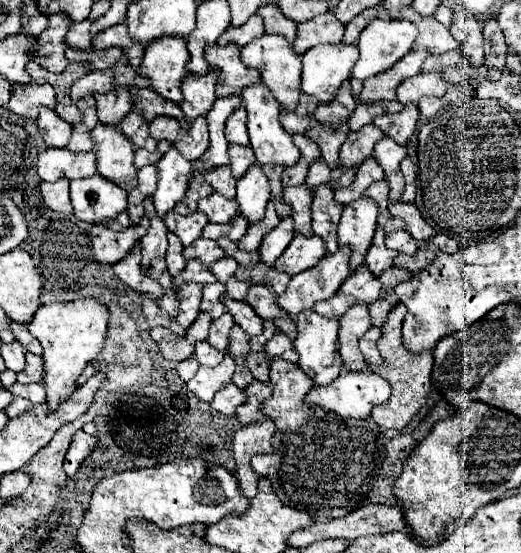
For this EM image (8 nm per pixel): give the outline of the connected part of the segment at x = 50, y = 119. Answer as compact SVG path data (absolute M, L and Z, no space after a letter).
M41 107L37 123L47 147L65 147L69 143L73 127L65 119L61 119L57 111L49 107Z

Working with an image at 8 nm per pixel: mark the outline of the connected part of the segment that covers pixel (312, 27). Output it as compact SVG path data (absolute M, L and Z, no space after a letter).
M327 11L323 15L317 15L305 23L299 23L297 39L293 43L295 51L303 55L309 47L315 47L319 43L341 43L343 39L343 23L335 17L333 11Z

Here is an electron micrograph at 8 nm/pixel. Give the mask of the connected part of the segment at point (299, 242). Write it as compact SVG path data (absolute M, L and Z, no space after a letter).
M295 233L295 239L277 259L275 267L289 275L297 275L297 273L313 267L323 255L325 255L325 243L319 235L305 237L301 233Z

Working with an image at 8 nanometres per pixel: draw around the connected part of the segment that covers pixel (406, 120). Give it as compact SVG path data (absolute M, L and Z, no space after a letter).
M407 103L399 113L383 113L373 119L373 123L381 127L385 135L393 137L401 145L405 145L409 137L415 133L417 121L419 121L419 109L415 103Z

